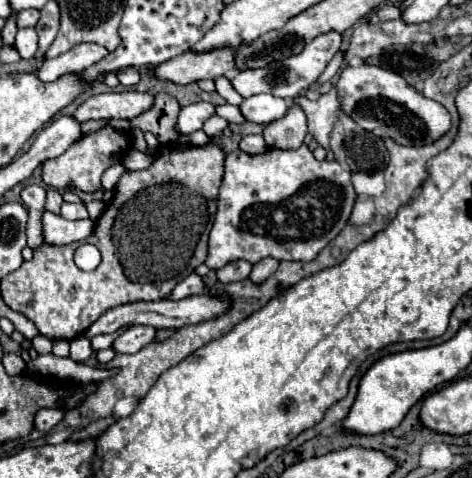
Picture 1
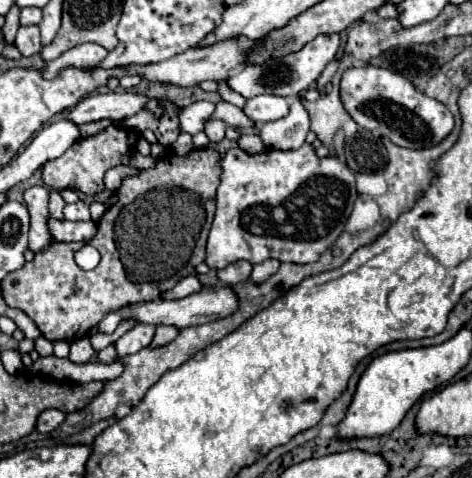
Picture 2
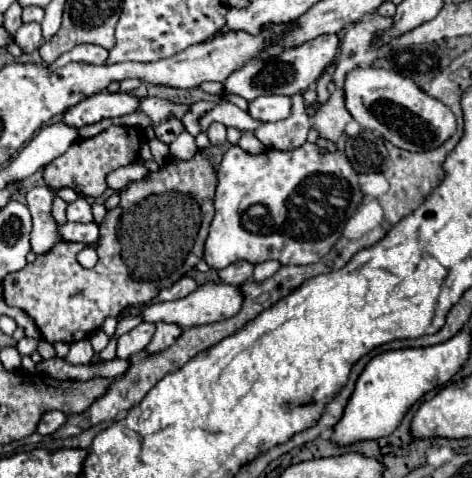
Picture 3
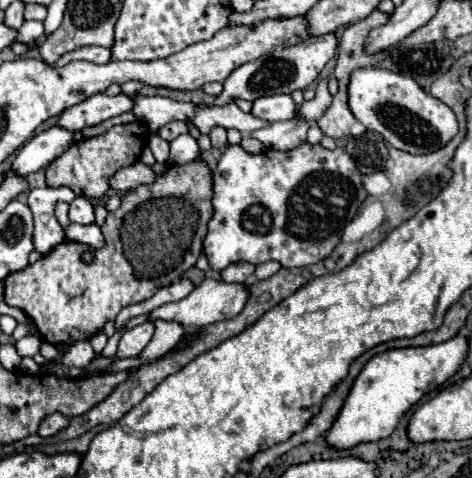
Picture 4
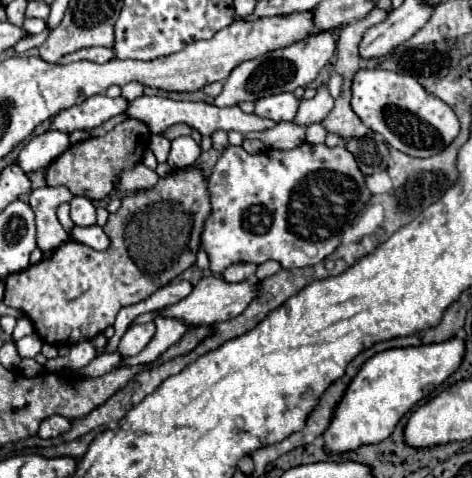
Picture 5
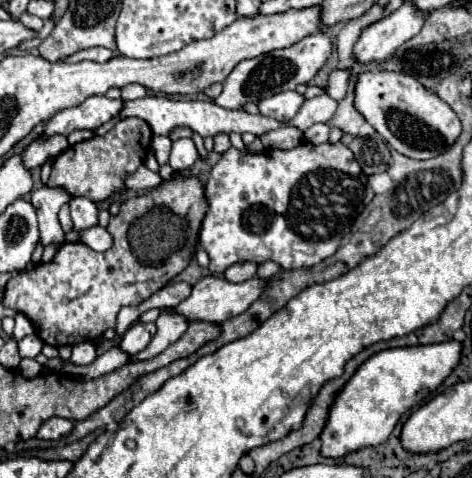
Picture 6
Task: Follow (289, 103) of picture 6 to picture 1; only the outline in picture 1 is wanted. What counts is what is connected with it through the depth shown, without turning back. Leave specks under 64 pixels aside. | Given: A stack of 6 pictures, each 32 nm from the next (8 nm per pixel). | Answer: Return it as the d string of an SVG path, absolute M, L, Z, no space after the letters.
M260 94L260 96L250 96L242 102L240 106L244 118L256 124L268 124L274 122L288 112L288 102L284 98L272 96L272 94Z

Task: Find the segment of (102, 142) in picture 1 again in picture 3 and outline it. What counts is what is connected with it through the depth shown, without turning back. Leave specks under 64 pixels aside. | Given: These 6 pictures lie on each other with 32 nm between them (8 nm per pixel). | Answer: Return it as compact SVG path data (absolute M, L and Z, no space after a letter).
M110 126L106 132L86 138L86 140L76 140L66 154L58 156L44 168L44 182L58 190L58 188L72 188L76 194L82 196L102 196L106 192L106 176L114 172L120 166L128 166L138 160L140 144L146 140L146 134L142 128L136 126Z

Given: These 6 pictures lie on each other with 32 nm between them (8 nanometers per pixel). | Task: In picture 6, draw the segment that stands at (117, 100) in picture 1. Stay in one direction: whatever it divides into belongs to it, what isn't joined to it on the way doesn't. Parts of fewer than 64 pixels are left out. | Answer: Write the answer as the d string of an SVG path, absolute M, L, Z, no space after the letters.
M90 96L80 106L60 110L48 122L44 122L42 134L36 140L48 140L52 136L68 136L74 130L96 130L106 124L110 118L118 114L122 108L122 100L110 100L106 96Z

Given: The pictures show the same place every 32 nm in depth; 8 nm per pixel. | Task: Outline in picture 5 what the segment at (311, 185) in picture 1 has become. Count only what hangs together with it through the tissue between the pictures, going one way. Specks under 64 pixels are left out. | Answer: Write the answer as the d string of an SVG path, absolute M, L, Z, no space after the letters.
M300 144L292 150L264 150L260 154L248 154L244 148L236 148L236 146L228 146L220 160L216 162L210 178L208 178L208 194L210 194L210 202L212 202L212 212L210 216L206 218L206 224L204 224L204 232L202 232L202 248L206 250L208 258L210 258L210 272L214 274L220 274L224 272L230 264L236 264L236 262L254 262L254 264L262 264L266 260L276 260L280 262L282 268L306 268L306 266L314 266L318 262L322 262L324 258L328 258L342 242L342 234L348 230L348 226L362 214L362 210L366 208L366 204L370 202L372 194L370 190L366 188L366 178L364 174L360 172L354 156L350 150L346 150L346 146L326 146L326 144Z

